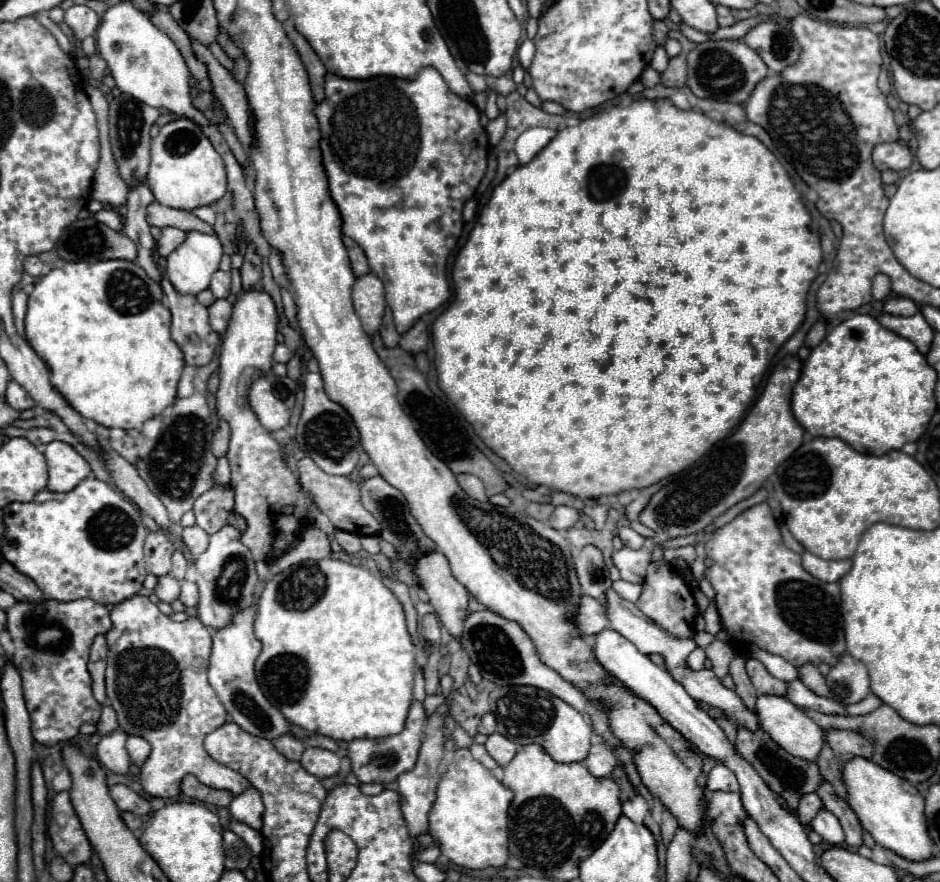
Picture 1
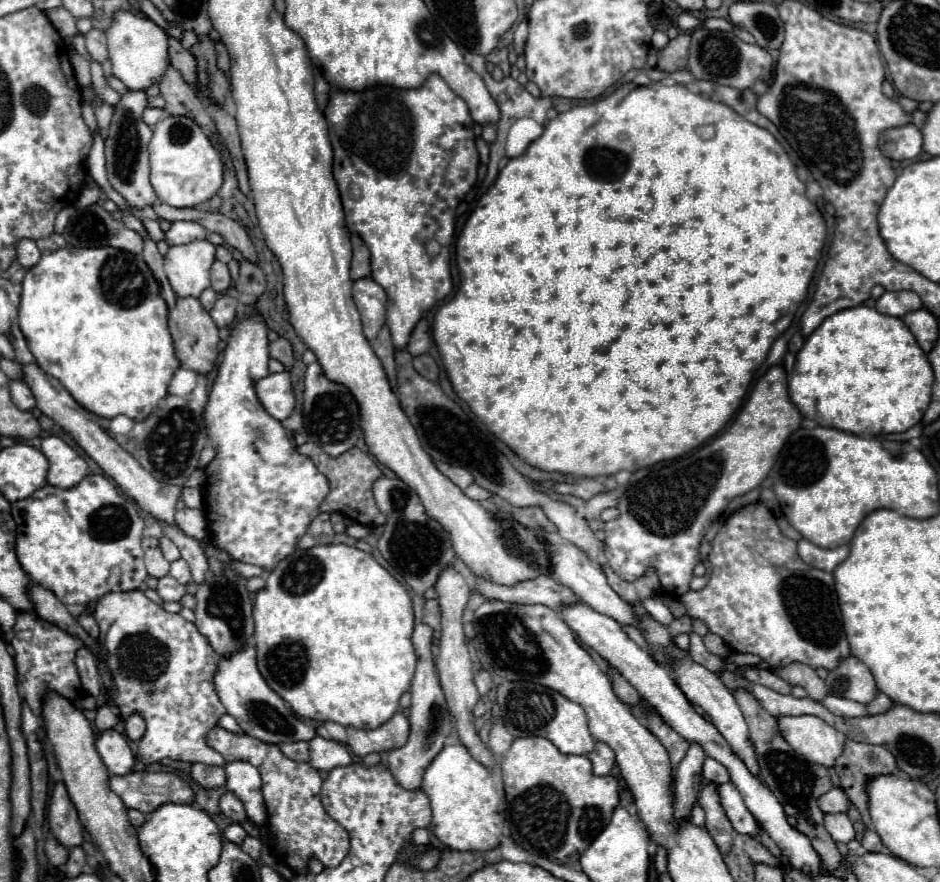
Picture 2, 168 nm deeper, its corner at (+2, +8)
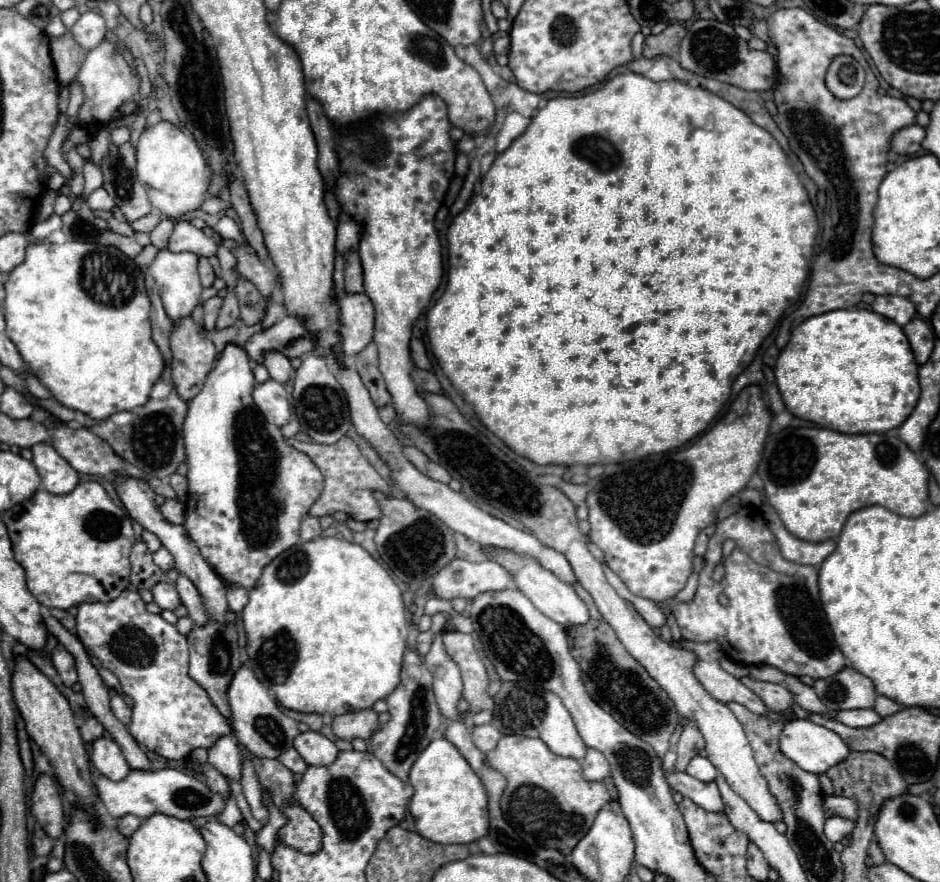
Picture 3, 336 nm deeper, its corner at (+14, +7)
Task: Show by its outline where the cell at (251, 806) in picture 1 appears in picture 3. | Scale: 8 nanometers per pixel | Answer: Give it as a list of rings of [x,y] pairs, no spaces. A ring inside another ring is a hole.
[[[233,734],[221,736],[213,748],[209,748],[209,764],[213,764],[225,778],[241,780],[241,750]]]

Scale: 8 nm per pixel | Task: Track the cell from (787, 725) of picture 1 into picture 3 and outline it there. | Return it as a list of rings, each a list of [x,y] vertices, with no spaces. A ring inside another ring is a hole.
[[[789,720],[781,732],[781,752],[805,772],[823,774],[849,756],[849,746],[839,734],[811,720]]]

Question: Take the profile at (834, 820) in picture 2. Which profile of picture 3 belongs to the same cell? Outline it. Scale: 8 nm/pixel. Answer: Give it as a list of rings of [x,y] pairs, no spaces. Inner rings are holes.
[[[833,816],[825,822],[825,836],[831,842],[841,842],[845,836],[849,836],[853,832],[853,824],[851,820],[845,820],[841,816]]]

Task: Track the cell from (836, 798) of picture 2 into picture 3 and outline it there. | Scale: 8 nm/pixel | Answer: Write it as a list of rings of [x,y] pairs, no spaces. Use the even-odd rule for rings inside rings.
[[[825,796],[825,816],[843,816],[849,820],[857,820],[857,802],[853,798],[845,798],[845,796]]]

